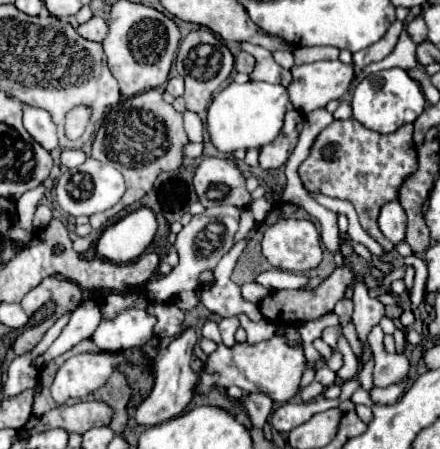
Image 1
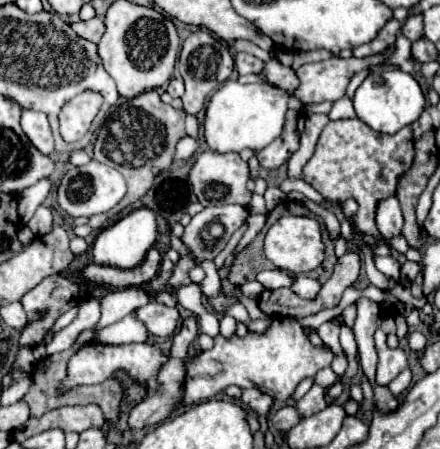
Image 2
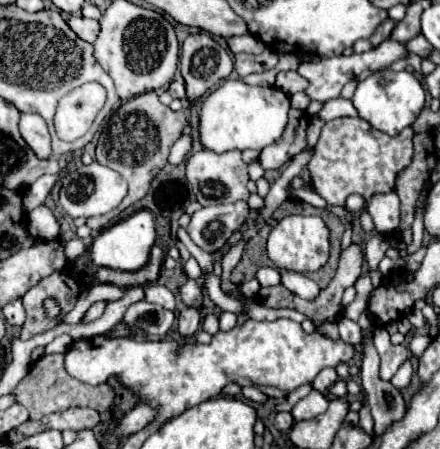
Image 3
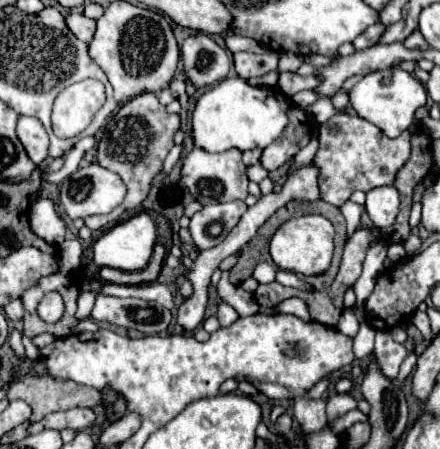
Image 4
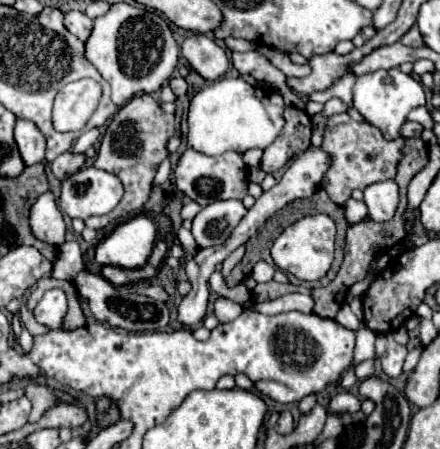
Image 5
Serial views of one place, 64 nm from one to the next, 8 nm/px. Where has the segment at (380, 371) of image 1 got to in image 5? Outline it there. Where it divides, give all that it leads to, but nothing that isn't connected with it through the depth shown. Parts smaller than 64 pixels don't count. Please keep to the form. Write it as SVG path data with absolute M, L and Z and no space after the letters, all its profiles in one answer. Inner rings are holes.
M380 334L376 336L376 358L382 364L382 370L392 376L398 378L402 374L402 364L406 358L408 350L406 346L400 346L392 334Z

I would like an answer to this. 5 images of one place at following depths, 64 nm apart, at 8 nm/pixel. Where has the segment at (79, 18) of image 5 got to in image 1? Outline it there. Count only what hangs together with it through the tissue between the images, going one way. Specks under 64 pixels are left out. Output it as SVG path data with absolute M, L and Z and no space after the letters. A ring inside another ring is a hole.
M94 16L90 22L80 24L80 26L76 28L76 32L78 32L82 38L86 38L86 40L102 42L102 40L104 40L104 36L108 34L108 26L106 26L106 22L104 22L102 18Z

